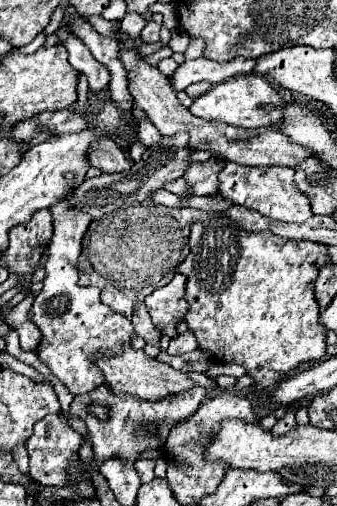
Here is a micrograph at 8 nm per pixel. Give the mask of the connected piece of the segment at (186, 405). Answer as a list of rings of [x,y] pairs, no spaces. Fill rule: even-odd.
[[[105,384],[97,386],[93,392],[89,394],[81,394],[75,396],[69,408],[71,416],[79,416],[87,422],[89,428],[89,436],[93,440],[93,452],[95,452],[95,464],[99,466],[105,458],[109,456],[119,456],[125,462],[135,462],[137,454],[147,450],[147,448],[157,448],[157,444],[161,444],[161,440],[157,440],[157,436],[151,438],[135,438],[133,432],[139,424],[159,424],[159,436],[167,436],[169,430],[189,418],[201,404],[201,400],[205,398],[205,388],[193,388],[193,392],[185,392],[185,396],[169,396],[169,400],[137,400],[137,396],[127,396],[127,394],[115,394],[111,388],[107,388]],[[89,404],[105,404],[109,408],[109,420],[99,422],[97,418],[87,414],[87,406]]]

